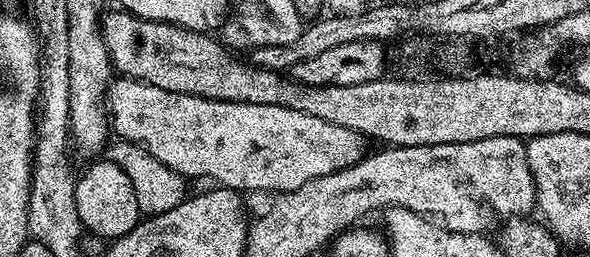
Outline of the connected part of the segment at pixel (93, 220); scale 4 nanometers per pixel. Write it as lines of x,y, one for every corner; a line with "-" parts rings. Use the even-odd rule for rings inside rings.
103,156
88,162
91,163
88,164
87,171
80,173
75,183
77,216
84,231
108,240
125,236
141,221
137,192
134,191
129,176
110,157
-
99,160
100,162
95,162

